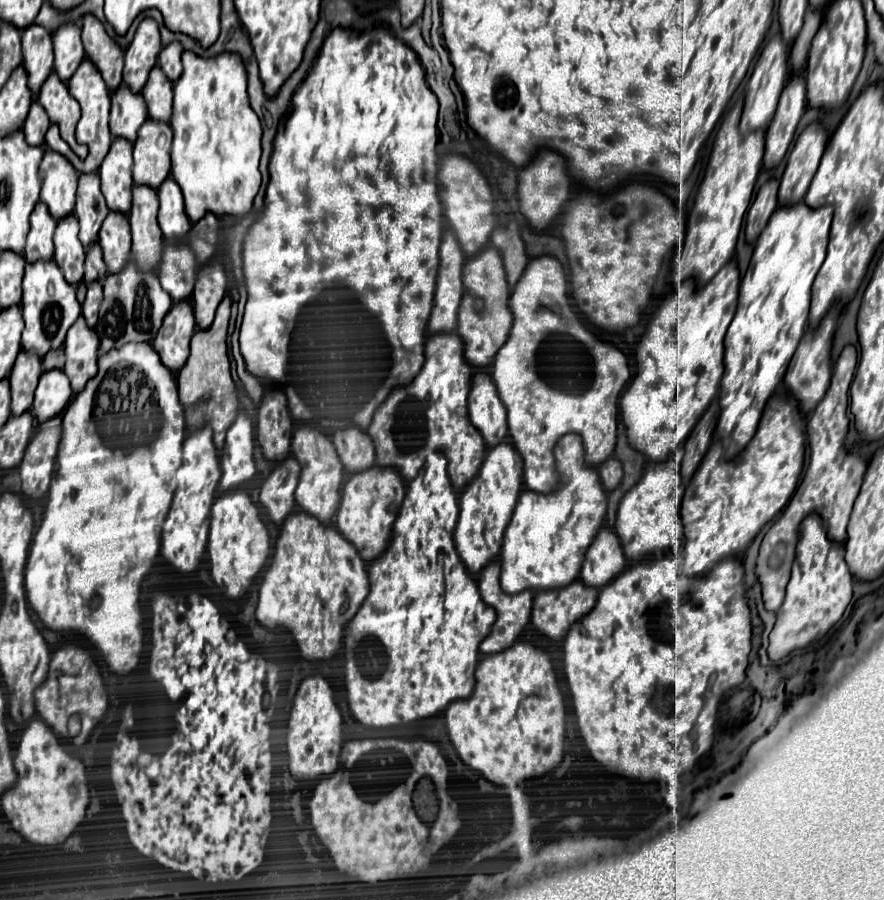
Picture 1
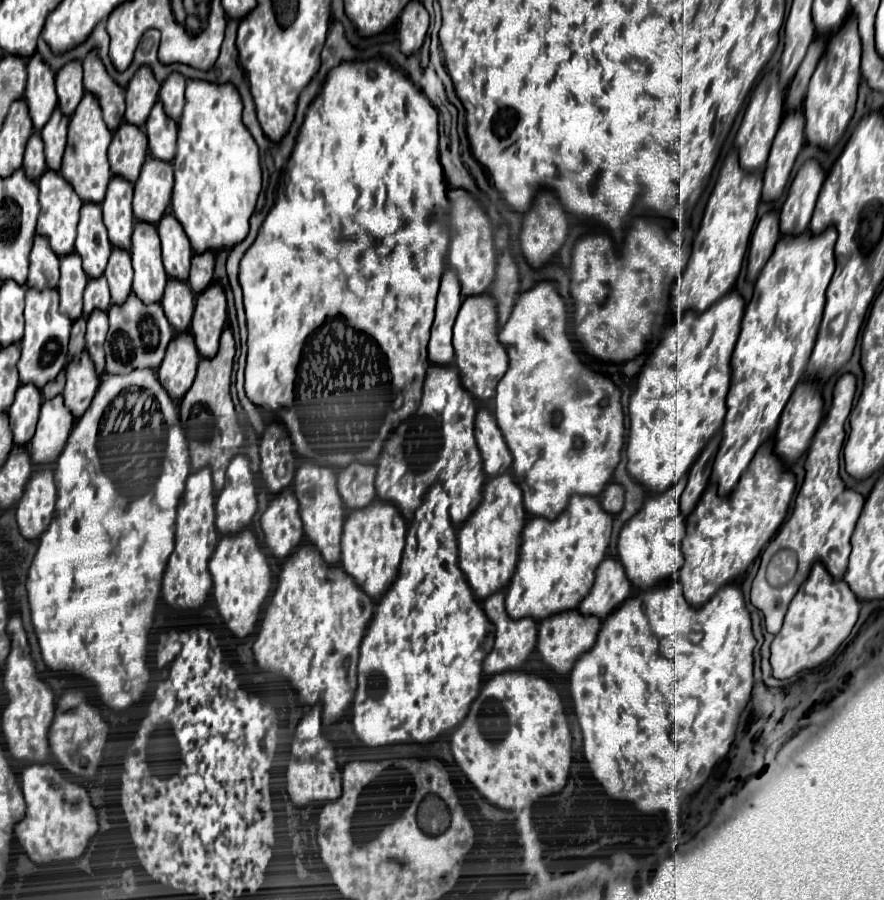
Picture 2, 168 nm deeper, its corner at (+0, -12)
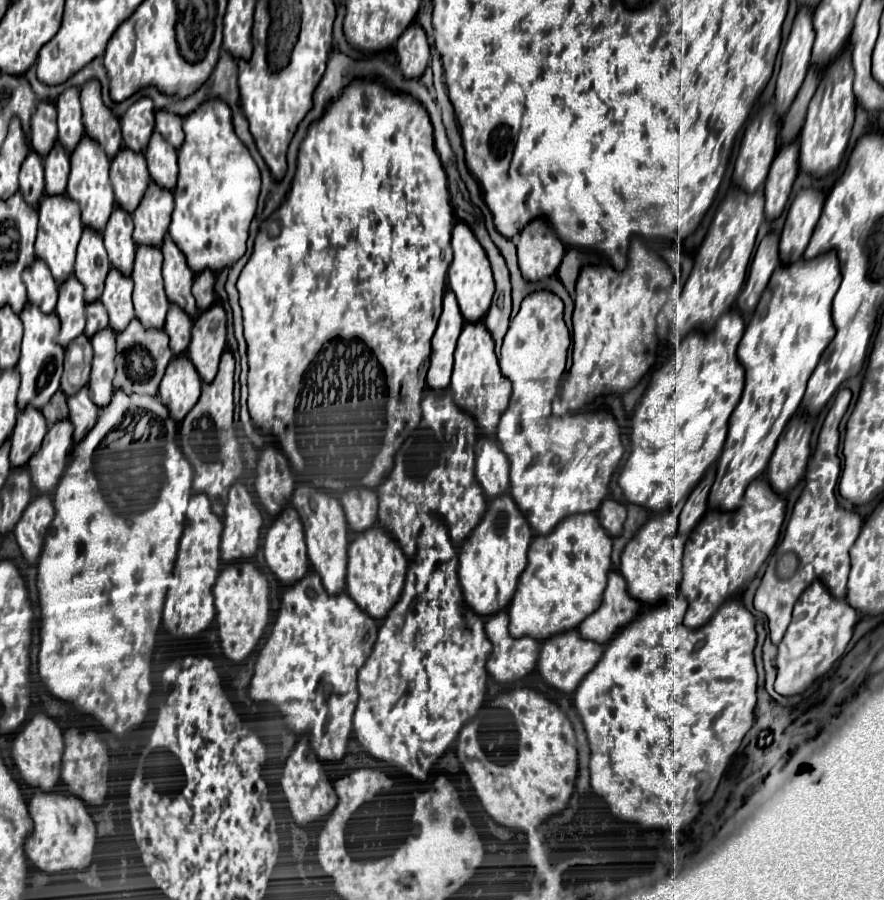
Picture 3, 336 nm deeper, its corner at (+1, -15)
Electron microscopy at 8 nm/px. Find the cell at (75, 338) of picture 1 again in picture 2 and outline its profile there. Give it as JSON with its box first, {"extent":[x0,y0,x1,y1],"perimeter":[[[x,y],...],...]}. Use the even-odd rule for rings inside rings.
{"extent":[63,352,99,420],"perimeter":[[[83,352],[83,360],[79,364],[67,364],[67,384],[63,392],[65,406],[71,410],[75,420],[83,416],[83,412],[91,406],[91,400],[99,388],[99,376],[87,352]]]}

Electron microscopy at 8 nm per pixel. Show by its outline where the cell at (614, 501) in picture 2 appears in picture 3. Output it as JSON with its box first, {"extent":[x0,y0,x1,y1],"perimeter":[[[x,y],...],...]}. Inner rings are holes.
{"extent":[596,497,626,535],"perimeter":[[[608,497],[608,499],[602,501],[602,507],[600,507],[596,513],[598,513],[598,517],[600,517],[602,527],[604,527],[608,533],[616,535],[616,533],[622,531],[622,523],[624,523],[624,519],[626,519],[626,507],[624,507],[622,503],[618,503],[618,501],[614,501],[614,499]]]}

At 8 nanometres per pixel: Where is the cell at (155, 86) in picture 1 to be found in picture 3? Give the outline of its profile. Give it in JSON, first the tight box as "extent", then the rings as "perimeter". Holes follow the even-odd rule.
{"extent":[146,131,178,189],"perimeter":[[[158,131],[150,137],[150,143],[146,147],[146,161],[148,161],[148,171],[150,177],[166,189],[172,189],[176,185],[178,177],[178,165],[176,165],[176,149],[162,139]]]}

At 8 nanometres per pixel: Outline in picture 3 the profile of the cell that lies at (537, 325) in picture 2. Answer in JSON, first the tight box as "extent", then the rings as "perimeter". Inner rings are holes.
{"extent":[496,291,624,535],"perimeter":[[[550,291],[530,293],[522,301],[518,315],[510,321],[500,351],[500,369],[502,375],[512,383],[512,395],[506,411],[498,421],[496,439],[502,451],[510,459],[510,495],[514,497],[520,511],[526,515],[530,527],[538,535],[550,533],[568,515],[596,511],[600,503],[606,499],[610,477],[624,455],[620,427],[610,411],[602,411],[602,409],[584,411],[584,413],[572,413],[564,417],[552,415],[552,399],[558,393],[560,379],[566,369],[566,353],[570,347],[570,333],[564,325],[562,315],[564,315],[564,305],[558,295]]]}

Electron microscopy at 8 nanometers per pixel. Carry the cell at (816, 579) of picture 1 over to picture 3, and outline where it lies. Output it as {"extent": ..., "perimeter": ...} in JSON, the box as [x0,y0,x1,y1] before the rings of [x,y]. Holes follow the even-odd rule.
{"extent":[774,581,858,695],"perimeter":[[[814,581],[798,599],[792,613],[792,623],[786,629],[784,639],[778,645],[776,653],[776,683],[774,689],[780,695],[796,695],[802,693],[814,679],[824,675],[834,661],[838,661],[848,641],[852,639],[854,625],[858,621],[858,613],[848,605],[846,599],[838,599],[830,595],[830,591],[822,585],[822,581]]]}

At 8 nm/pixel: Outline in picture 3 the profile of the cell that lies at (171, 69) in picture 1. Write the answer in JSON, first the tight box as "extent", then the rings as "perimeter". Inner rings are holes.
{"extent":[156,109,184,149],"perimeter":[[[158,109],[156,111],[156,129],[176,149],[182,145],[184,131],[182,131],[182,117],[180,115],[174,115],[174,113],[166,111],[166,109]]]}

